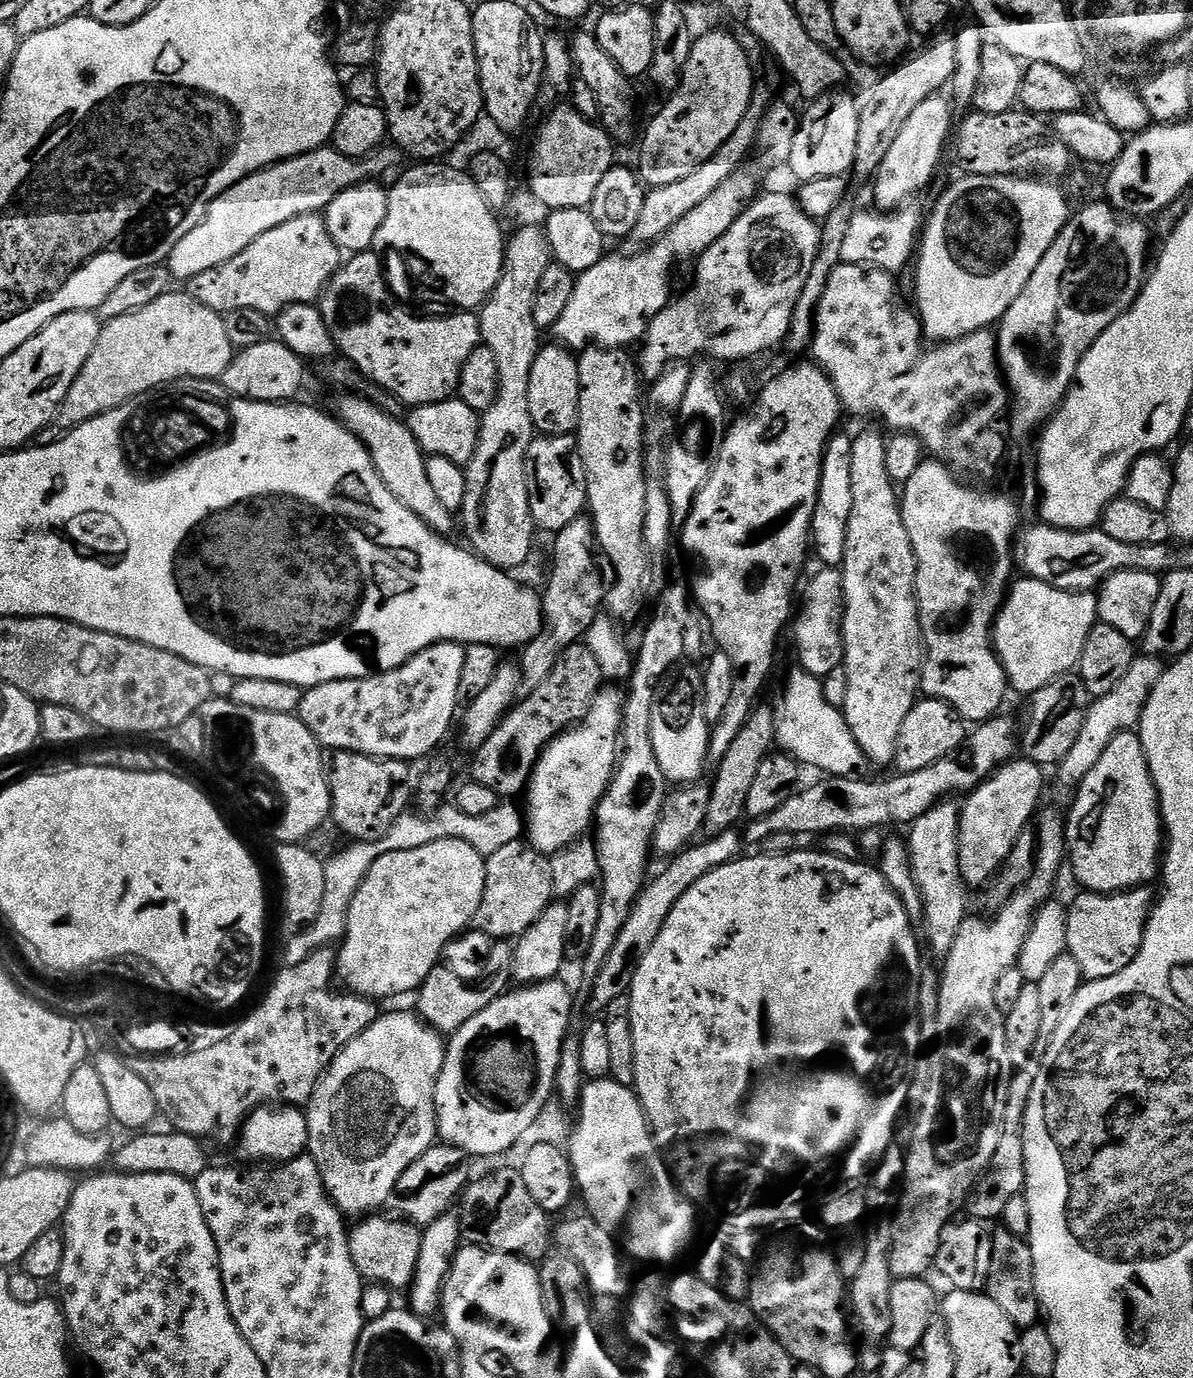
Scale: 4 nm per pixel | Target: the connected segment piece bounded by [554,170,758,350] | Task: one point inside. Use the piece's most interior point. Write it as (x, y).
(613, 302)

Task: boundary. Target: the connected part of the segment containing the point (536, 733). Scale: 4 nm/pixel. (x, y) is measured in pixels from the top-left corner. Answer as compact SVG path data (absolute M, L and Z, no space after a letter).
M587 643L570 645L560 655L554 670L542 683L535 685L524 701L517 703L500 725L486 738L486 742L474 753L471 779L482 786L490 786L498 798L516 798L528 787L534 766L544 748L555 736L577 725L592 709L596 693L601 691L602 673Z

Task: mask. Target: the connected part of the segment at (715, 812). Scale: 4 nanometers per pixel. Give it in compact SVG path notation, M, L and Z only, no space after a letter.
M757 706L752 709L746 726L742 726L742 734L730 742L730 750L718 761L720 768L716 777L710 780L712 797L710 810L706 810L706 823L703 831L708 836L718 836L737 827L746 816L746 800L750 798L750 789L754 786L754 778L758 775L758 766L773 751L776 744L776 714L771 707Z

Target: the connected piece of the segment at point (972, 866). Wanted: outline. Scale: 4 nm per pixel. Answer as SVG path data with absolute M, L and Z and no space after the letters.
M1013 758L967 793L965 800L968 801L963 801L960 810L958 864L969 889L987 885L1008 861L1018 838L1031 825L1028 823L1032 815L1033 820L1037 815L1036 807L1044 792L1044 772L1045 769L1032 760Z

